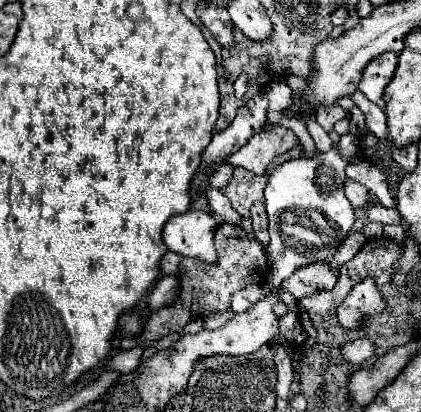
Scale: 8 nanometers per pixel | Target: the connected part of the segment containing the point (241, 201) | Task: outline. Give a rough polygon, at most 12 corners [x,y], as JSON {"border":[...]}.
{"border":[[241,167],[223,193],[239,215],[263,201],[267,177]]}

